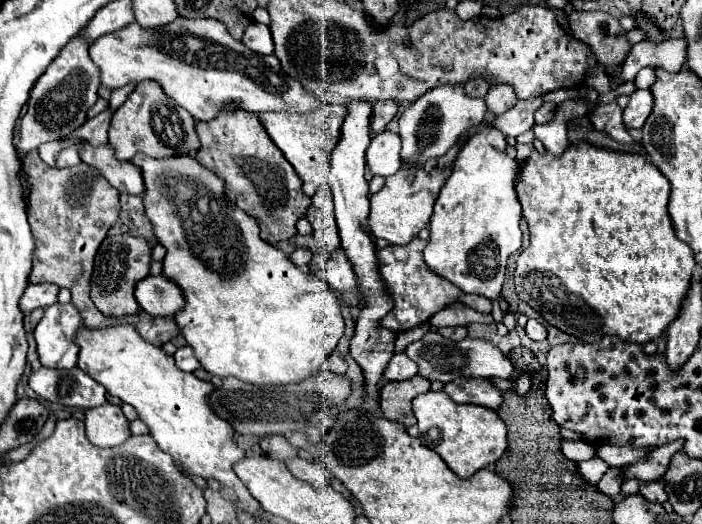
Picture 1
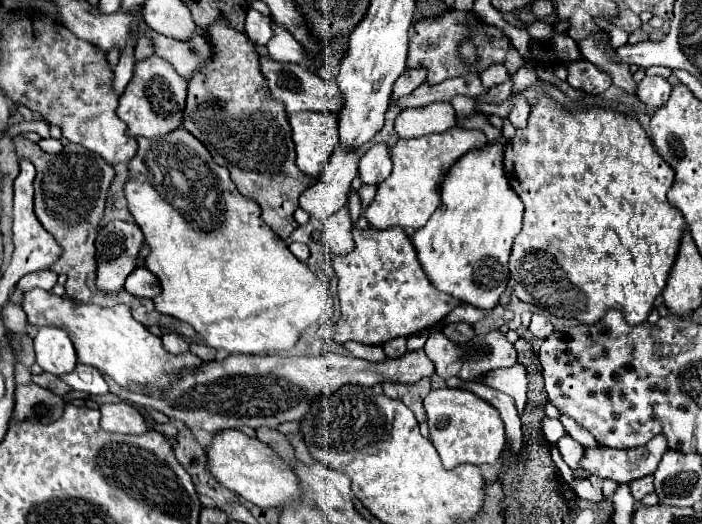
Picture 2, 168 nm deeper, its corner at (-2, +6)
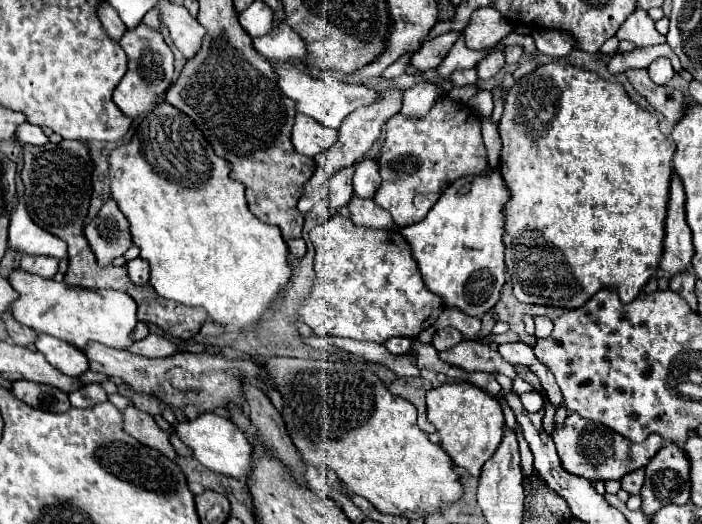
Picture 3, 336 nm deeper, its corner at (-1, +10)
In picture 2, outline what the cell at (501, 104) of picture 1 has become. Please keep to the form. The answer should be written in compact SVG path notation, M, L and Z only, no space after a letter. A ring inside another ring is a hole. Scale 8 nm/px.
M489 66L489 70L485 70L479 78L485 88L493 88L493 86L499 86L505 80L509 80L509 72L505 70L505 66Z

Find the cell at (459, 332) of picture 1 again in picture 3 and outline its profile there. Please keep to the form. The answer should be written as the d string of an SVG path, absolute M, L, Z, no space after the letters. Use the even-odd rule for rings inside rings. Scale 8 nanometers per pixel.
M442 328L442 330L436 330L436 334L432 338L432 346L436 350L448 350L462 340L464 340L464 336L456 328Z

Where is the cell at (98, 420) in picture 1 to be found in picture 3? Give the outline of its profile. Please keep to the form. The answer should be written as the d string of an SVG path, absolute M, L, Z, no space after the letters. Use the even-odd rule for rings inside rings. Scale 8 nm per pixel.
M128 406L124 412L124 428L128 430L130 436L134 436L138 442L162 452L166 458L176 460L176 452L168 440L168 432L158 428L158 424L152 420L150 414Z

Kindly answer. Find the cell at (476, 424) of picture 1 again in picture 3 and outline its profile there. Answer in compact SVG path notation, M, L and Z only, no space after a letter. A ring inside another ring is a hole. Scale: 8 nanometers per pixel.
M468 382L442 384L440 388L432 388L426 396L428 404L428 420L436 426L442 448L452 458L454 466L464 468L470 476L478 478L484 462L496 452L502 442L504 432L504 414L498 400Z

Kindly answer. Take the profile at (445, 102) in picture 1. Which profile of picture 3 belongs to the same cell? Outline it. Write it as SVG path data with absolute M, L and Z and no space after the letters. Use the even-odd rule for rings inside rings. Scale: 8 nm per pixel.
M508 46L506 48L506 64L518 64L524 58L524 48L522 46Z

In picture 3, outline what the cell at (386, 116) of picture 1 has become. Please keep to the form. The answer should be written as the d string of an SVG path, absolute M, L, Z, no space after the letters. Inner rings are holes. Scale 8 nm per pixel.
M448 32L448 34L440 34L430 38L428 42L422 44L422 48L412 56L412 66L418 70L428 70L428 68L436 68L444 56L450 52L450 48L454 46L454 42L460 38L462 32Z

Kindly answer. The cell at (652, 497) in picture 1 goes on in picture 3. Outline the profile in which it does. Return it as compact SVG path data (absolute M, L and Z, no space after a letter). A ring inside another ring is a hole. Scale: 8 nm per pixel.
M634 470L634 472L628 472L622 480L622 490L626 490L628 494L638 494L642 484L644 484L644 470Z

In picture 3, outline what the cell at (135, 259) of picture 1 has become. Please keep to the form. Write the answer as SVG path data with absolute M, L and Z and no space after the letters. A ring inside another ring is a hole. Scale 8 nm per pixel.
M114 200L104 202L92 222L84 228L84 236L92 244L92 252L102 266L112 264L114 258L122 256L132 246L130 226Z

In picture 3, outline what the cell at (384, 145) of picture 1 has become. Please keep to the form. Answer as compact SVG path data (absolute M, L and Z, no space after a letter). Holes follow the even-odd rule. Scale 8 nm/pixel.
M362 160L356 166L356 174L352 180L354 194L358 198L374 198L374 194L380 188L380 174L378 174L378 162L376 160Z

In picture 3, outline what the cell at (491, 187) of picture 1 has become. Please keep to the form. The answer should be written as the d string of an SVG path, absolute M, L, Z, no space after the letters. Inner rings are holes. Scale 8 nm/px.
M488 170L480 178L462 178L450 186L434 204L428 216L400 230L412 248L422 280L428 290L438 294L446 306L454 306L468 316L486 314L498 300L504 286L504 244L502 244L502 206L508 190L498 170Z

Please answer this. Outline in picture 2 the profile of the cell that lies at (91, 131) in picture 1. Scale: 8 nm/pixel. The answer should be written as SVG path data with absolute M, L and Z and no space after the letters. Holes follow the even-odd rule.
M127 50L127 54L121 54L119 58L119 64L115 66L115 78L113 78L113 92L117 96L123 96L125 92L125 86L129 84L129 80L133 78L133 66L135 66L135 60L133 60L133 52Z

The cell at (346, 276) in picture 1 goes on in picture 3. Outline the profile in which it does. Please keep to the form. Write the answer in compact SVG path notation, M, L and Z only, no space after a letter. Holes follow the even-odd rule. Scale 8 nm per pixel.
M346 166L330 178L330 212L336 214L340 206L346 206L352 198L352 176L356 166Z

